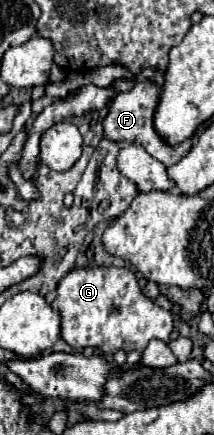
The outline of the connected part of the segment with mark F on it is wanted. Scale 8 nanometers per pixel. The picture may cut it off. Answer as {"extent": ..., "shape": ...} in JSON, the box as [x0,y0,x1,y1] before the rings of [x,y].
{"extent":[102,78,192,166],"shape":[[[142,78],[134,82],[134,86],[126,92],[118,92],[106,106],[106,116],[102,120],[104,126],[104,136],[112,142],[134,142],[146,148],[146,152],[160,160],[164,166],[176,164],[176,160],[182,160],[188,154],[188,148],[192,146],[192,138],[186,138],[178,146],[170,146],[154,128],[154,114],[160,102],[160,88],[156,86],[154,80]]]}

